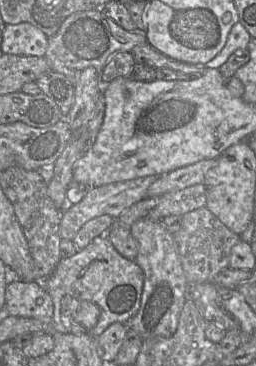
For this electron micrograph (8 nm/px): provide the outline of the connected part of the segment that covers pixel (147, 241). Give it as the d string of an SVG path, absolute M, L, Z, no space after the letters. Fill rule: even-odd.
M140 219L131 226L131 234L138 244L135 262L144 273L144 285L138 313L126 324L142 339L172 336L188 298L188 283L183 271L174 236L161 221Z

